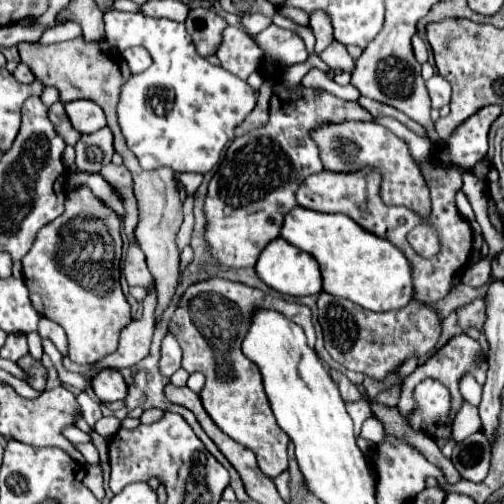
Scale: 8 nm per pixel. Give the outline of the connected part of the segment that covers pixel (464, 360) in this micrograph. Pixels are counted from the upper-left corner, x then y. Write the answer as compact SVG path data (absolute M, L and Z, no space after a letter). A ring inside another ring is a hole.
M466 334L454 336L454 338L452 338L444 348L440 348L440 350L438 350L438 352L436 352L436 354L434 354L426 364L418 366L418 368L416 368L416 370L414 370L414 372L404 380L404 382L402 382L402 396L400 396L400 402L398 402L398 412L400 412L404 418L408 418L408 414L412 414L412 412L416 410L414 388L416 388L422 380L432 378L432 380L438 380L440 384L444 384L444 386L448 388L448 392L450 392L450 412L448 412L448 416L454 418L456 412L460 410L462 402L464 402L464 398L462 398L460 390L458 390L460 380L462 380L466 374L470 374L470 376L476 378L478 384L484 384L486 381L486 372L488 369L487 361L476 362L476 358L480 358L482 354L484 354L483 350L474 338L470 338L470 336L466 336Z

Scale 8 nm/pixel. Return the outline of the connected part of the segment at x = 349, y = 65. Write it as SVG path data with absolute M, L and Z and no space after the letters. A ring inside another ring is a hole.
M332 42L322 54L320 58L334 70L334 68L342 68L344 72L352 72L354 70L354 58L348 54L346 46L340 42Z

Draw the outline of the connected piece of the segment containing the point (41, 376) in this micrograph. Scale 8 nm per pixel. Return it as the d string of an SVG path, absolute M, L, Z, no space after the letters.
M28 353L26 356L20 358L18 366L28 372L28 384L30 384L32 388L36 388L36 390L44 390L44 388L46 388L48 372L46 372L42 360L34 360Z

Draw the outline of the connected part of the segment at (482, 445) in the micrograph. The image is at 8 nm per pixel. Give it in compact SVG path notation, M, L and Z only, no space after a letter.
M476 432L454 446L450 460L464 480L482 482L490 468L490 444L484 434Z

